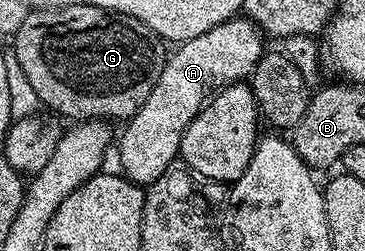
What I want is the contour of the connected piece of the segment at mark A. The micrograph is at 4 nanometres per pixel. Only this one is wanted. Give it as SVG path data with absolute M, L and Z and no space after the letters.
M236 17L225 21L221 25L217 25L213 29L209 29L209 33L201 33L201 37L193 37L189 41L178 44L174 48L175 51L166 56L163 68L161 69L161 77L157 77L157 85L153 85L153 89L149 89L149 97L141 105L141 109L137 109L137 113L132 115L130 119L126 120L125 126L127 127L123 131L123 136L118 136L117 147L119 143L119 163L123 168L121 168L122 174L126 178L130 179L133 183L138 183L140 187L146 189L151 186L151 184L157 181L157 177L161 177L161 173L165 173L165 169L169 169L172 165L179 159L179 150L181 149L181 137L185 133L185 129L193 121L193 117L197 117L197 113L203 110L208 99L211 98L215 92L220 91L222 87L228 87L231 83L237 83L246 80L251 74L251 70L257 65L257 61L263 56L265 50L264 36L261 34L258 27L251 22L250 19L246 17Z

